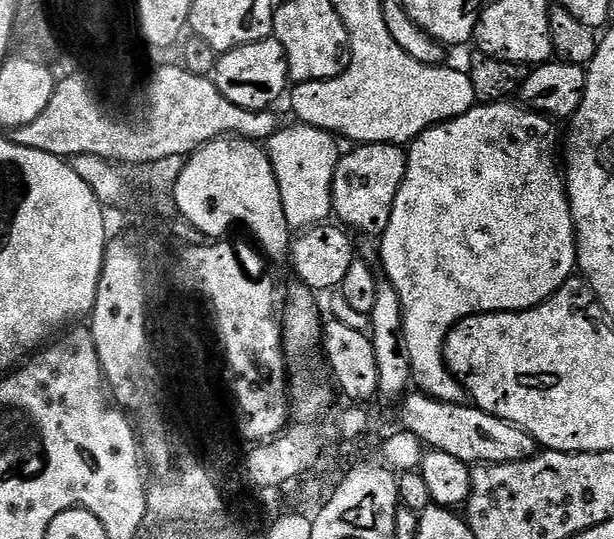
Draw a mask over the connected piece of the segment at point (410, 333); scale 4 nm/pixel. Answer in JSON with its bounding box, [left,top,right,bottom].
[380,102,578,404]

